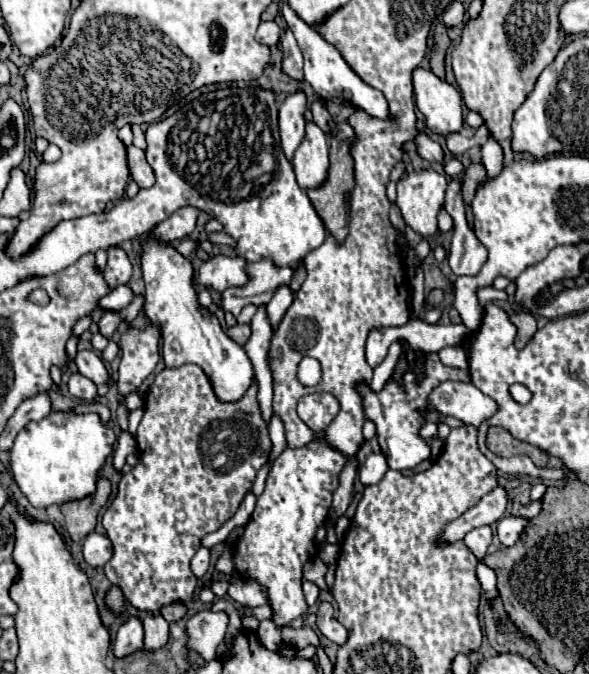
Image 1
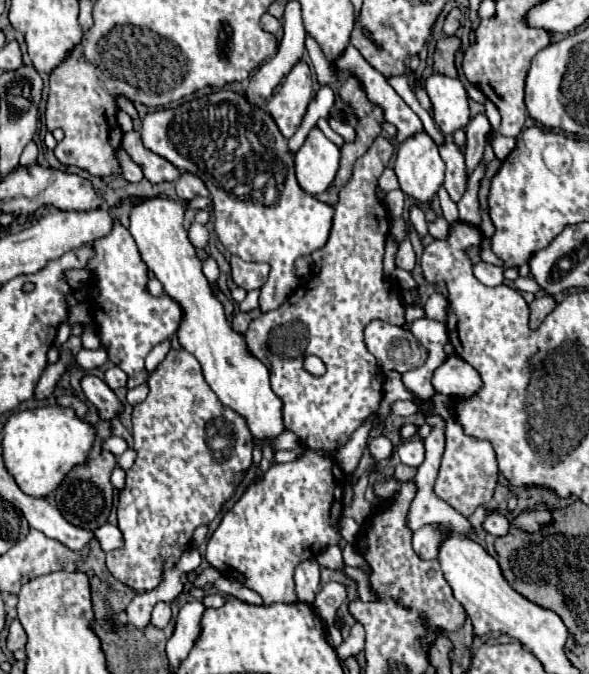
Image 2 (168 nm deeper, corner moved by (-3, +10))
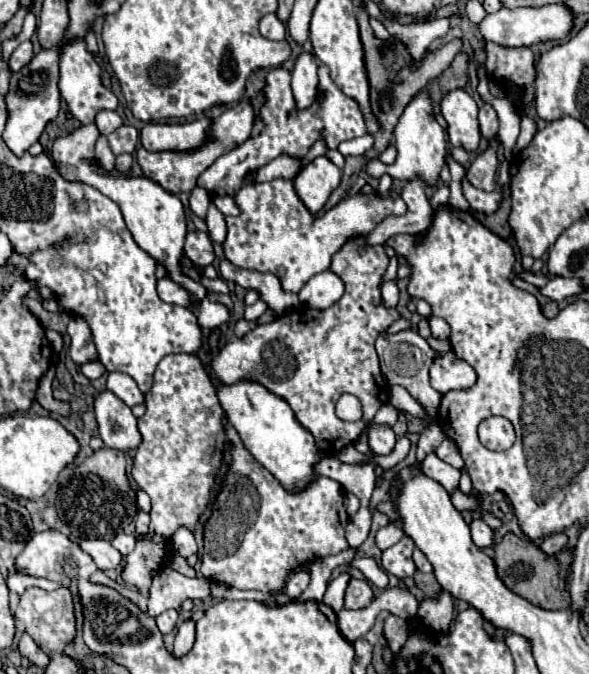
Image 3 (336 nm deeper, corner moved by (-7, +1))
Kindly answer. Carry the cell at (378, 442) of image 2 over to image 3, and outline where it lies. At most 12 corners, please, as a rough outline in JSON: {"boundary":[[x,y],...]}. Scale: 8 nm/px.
{"boundary":[[385,424],[367,430],[369,448],[389,454],[395,446],[395,432]]}

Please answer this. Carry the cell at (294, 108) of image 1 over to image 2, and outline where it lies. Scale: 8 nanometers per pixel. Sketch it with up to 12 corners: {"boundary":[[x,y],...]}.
{"boundary":[[299,61],[265,107],[285,139],[299,129],[311,97],[311,71]]}

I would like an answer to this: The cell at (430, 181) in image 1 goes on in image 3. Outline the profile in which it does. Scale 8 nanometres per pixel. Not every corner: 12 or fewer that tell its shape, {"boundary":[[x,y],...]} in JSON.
{"boundary":[[423,88],[395,128],[397,160],[367,162],[367,174],[435,184],[445,130]]}

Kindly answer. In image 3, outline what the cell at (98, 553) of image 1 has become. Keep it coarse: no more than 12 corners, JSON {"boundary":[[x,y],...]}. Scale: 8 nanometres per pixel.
{"boundary":[[119,534],[113,546],[127,556],[135,548],[133,534]]}

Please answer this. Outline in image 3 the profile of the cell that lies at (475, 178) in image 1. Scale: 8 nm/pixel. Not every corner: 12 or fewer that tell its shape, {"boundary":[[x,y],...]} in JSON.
{"boundary":[[507,188],[501,208],[485,218],[485,226],[501,238],[511,238],[513,230],[507,222],[511,200]]}

